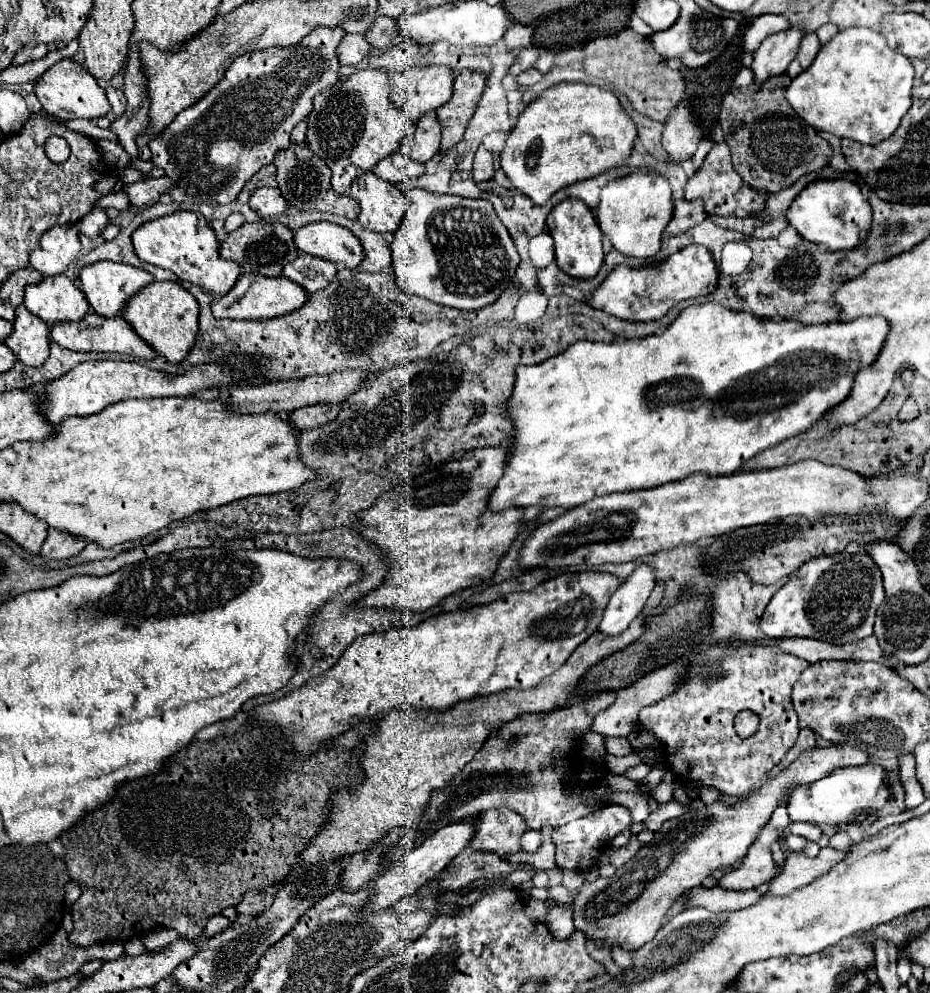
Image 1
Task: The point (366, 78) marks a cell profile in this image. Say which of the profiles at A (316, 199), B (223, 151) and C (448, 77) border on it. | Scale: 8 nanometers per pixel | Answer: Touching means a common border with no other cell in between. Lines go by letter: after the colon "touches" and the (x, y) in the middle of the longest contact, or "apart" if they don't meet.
A: touches (328, 168)
B: touches (317, 94)
C: touches (403, 110)

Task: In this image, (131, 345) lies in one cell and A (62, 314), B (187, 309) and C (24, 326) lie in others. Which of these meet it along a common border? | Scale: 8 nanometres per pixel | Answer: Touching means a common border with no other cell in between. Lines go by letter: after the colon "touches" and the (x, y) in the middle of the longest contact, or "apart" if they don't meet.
A: touches (70, 320)
B: touches (138, 334)
C: touches (48, 333)

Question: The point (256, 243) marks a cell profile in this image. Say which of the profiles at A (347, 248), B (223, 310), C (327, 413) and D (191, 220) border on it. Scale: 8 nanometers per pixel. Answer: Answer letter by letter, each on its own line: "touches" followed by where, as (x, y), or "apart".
A: touches (294, 242)
B: touches (261, 274)
C: apart
D: touches (228, 258)

